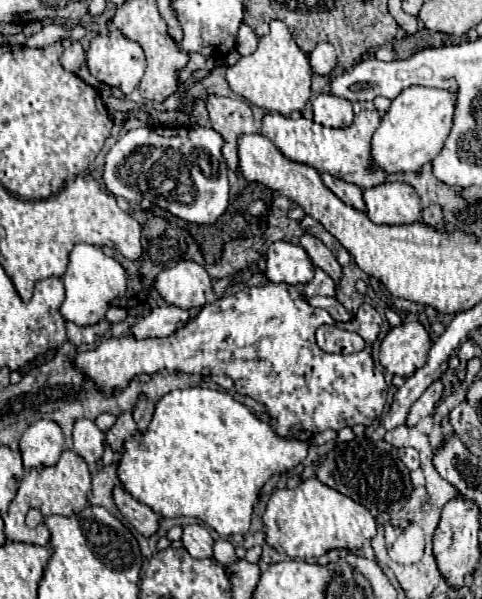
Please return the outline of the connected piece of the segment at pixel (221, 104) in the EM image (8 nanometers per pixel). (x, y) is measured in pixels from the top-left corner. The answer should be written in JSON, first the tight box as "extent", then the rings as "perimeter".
{"extent":[204,94,256,172],"perimeter":[[[206,94],[204,104],[210,116],[212,128],[224,138],[222,156],[226,166],[238,172],[238,152],[236,152],[236,138],[240,134],[256,132],[252,110],[244,100],[232,100],[216,94]]]}

